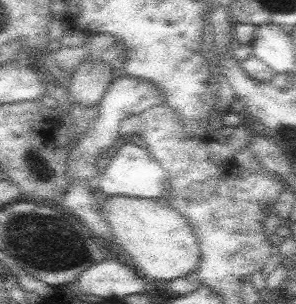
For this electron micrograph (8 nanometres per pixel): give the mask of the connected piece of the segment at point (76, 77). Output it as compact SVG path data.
M84 60L71 79L70 97L83 108L98 105L115 80L113 73L109 63Z

